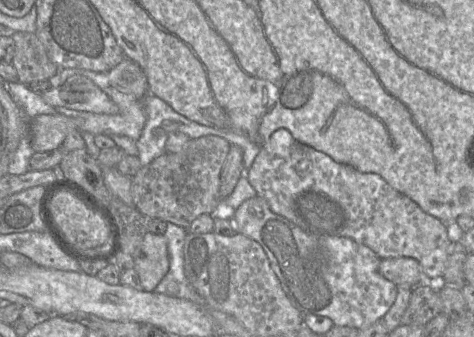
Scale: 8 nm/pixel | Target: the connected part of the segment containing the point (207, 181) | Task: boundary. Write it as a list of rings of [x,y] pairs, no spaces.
[[[214,135],[189,139],[179,152],[165,152],[142,166],[131,178],[134,206],[146,218],[157,218],[185,229],[198,216],[212,214],[221,200],[220,178],[230,145],[227,140]]]

